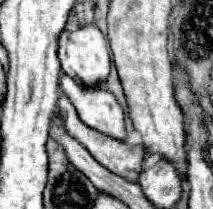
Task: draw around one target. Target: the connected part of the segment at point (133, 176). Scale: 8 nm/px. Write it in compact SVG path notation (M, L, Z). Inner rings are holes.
M61 93L61 97L59 97L57 111L61 113L61 117L63 117L63 121L65 121L67 133L69 133L71 137L75 137L103 167L107 167L109 171L113 171L115 175L119 175L119 177L123 177L123 179L127 179L127 181L133 181L133 183L139 181L139 175L141 175L141 171L143 171L143 159L145 159L145 147L143 147L143 145L131 145L131 143L127 143L127 141L119 141L119 139L113 139L113 137L109 137L109 135L103 135L103 133L99 133L99 131L95 131L95 129L89 129L89 127L77 117L75 107L71 105L71 101L69 101L63 93Z

